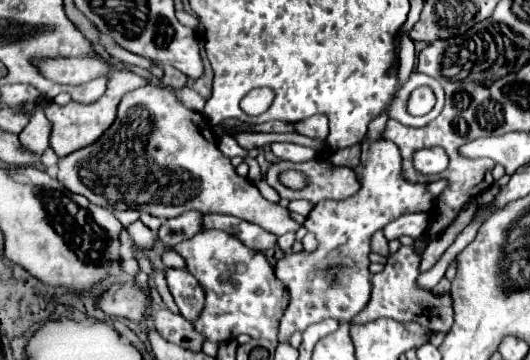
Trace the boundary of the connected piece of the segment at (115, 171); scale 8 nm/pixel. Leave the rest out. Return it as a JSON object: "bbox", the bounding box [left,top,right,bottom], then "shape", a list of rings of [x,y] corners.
{"bbox":[58,84,300,236],"shape":[[[152,84],[138,88],[134,92],[128,92],[122,98],[118,106],[116,122],[96,144],[60,158],[58,180],[70,192],[82,194],[90,202],[112,210],[132,208],[138,212],[148,212],[158,218],[174,218],[190,210],[198,210],[202,214],[206,212],[232,214],[246,222],[254,222],[266,232],[272,232],[276,236],[282,236],[286,232],[296,232],[300,228],[300,224],[296,224],[290,218],[288,208],[268,202],[266,198],[262,198],[258,188],[248,178],[242,178],[236,174],[236,170],[230,164],[230,158],[226,158],[218,150],[216,136],[208,128],[208,120],[200,112],[184,108],[180,102],[174,100],[174,94],[170,90],[156,88]]]}

